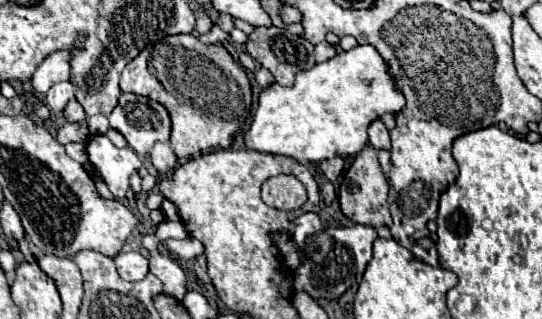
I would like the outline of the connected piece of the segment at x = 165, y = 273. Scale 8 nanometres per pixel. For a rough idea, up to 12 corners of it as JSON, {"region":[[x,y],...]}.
{"region":[[155,233],[143,235],[149,271],[163,281],[163,293],[183,301],[187,277],[157,249]]}

